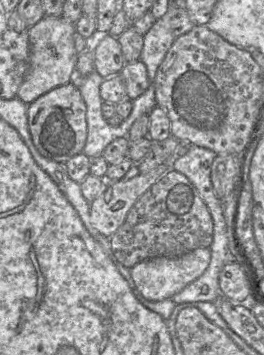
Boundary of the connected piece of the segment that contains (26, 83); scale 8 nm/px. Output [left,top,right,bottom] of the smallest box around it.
[17,16,79,104]

